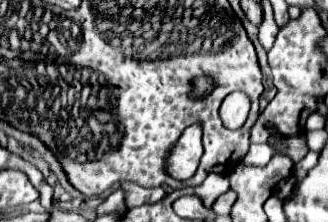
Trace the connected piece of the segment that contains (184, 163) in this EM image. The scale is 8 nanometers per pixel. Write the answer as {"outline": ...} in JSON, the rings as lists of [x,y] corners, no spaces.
{"outline":[[[195,123],[183,131],[181,139],[175,143],[169,155],[169,165],[167,165],[169,175],[173,175],[179,181],[185,181],[191,175],[195,175],[199,167],[199,159],[203,155],[201,135],[203,135],[201,123]]]}

